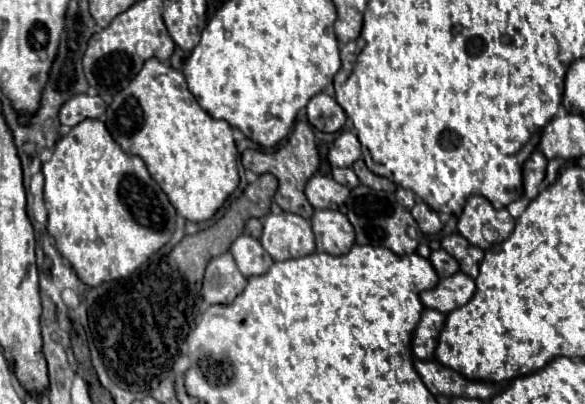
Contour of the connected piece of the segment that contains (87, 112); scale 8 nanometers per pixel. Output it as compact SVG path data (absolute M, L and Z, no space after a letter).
M77 94L69 98L59 112L59 120L65 126L75 126L85 118L101 118L105 112L105 102L97 94Z

